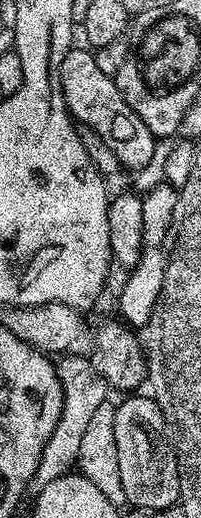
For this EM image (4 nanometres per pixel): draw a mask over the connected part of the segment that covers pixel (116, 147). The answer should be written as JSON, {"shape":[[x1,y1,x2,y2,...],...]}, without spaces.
{"shape":[[73,47,69,51,60,71,68,111,80,124,89,124,98,134,102,134,102,138,106,138,110,150,118,154,118,162,122,162,125,169,137,170,146,166,146,162,153,157,154,148,158,143,157,137,152,135,146,122,142,122,142,118,138,118,138,114,130,110,126,98,122,98,118,90,115,79,98,70,95,55,89,49,79,47]]}

